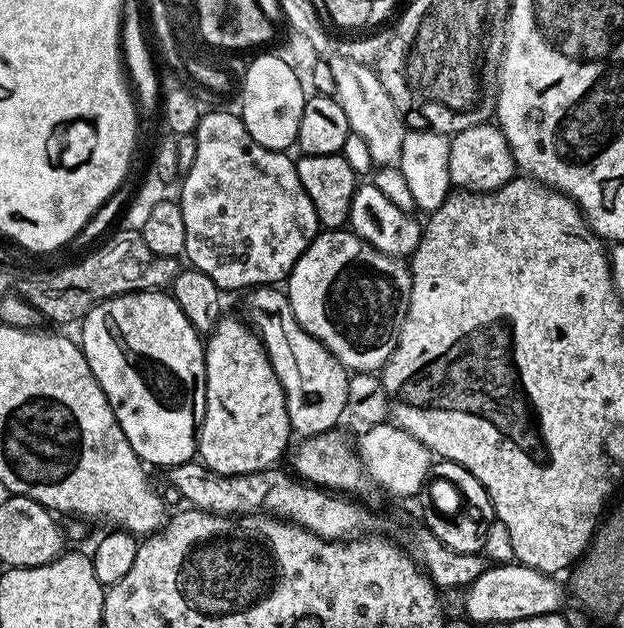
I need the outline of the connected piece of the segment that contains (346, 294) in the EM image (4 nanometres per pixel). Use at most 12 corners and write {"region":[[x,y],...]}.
{"region":[[325,229],[287,276],[289,308],[346,369],[397,347],[409,269]]}

